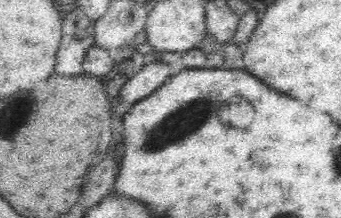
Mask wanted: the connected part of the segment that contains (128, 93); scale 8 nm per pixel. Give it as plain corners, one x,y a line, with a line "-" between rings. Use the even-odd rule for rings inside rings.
148,60
141,70
136,71
121,87
122,102
134,105
151,95
158,86
164,85
171,77
171,67
165,62

